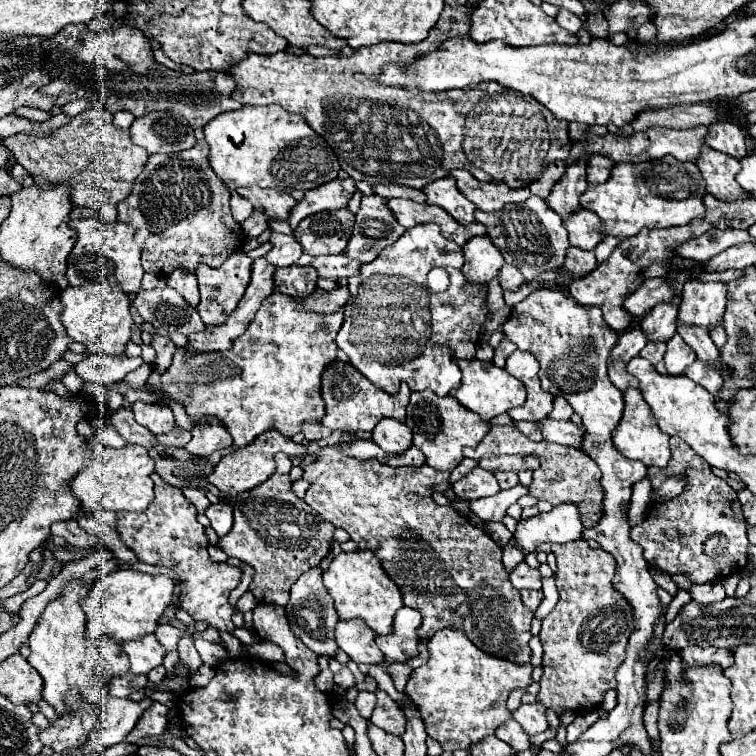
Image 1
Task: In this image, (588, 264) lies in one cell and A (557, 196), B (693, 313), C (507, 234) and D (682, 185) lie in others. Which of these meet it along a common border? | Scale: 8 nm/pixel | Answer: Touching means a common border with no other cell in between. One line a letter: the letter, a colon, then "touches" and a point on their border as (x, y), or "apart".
A: apart
B: apart
C: touches (565, 257)
D: touches (595, 257)

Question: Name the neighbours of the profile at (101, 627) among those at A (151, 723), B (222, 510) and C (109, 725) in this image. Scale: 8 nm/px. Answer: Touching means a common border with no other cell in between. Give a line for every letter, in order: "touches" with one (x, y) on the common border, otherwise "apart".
A: apart
B: apart
C: apart

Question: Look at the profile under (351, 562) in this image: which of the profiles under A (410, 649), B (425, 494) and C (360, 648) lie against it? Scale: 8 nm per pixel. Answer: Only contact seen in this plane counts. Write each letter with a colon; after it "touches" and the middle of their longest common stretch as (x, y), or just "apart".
A: touches (393, 624)
B: touches (385, 573)
C: touches (363, 621)

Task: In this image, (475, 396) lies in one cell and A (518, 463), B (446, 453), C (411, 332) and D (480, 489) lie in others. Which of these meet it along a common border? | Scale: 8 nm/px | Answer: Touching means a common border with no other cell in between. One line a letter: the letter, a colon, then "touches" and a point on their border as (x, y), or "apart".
A: apart
B: touches (469, 409)
C: touches (460, 377)
D: apart

